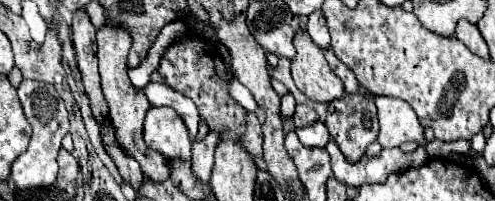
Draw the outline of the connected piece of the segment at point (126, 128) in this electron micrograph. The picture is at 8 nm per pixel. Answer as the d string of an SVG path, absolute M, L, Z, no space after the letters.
M107 23L103 29L97 31L97 47L99 47L97 59L99 59L99 73L101 73L101 89L105 93L105 99L109 101L109 111L111 111L117 143L121 145L123 153L127 153L141 165L143 175L147 179L151 179L153 183L163 183L165 179L169 179L167 159L161 157L157 151L149 149L143 141L143 121L151 105L147 97L141 93L141 89L133 87L127 77L127 53L131 47L131 37L125 29Z

